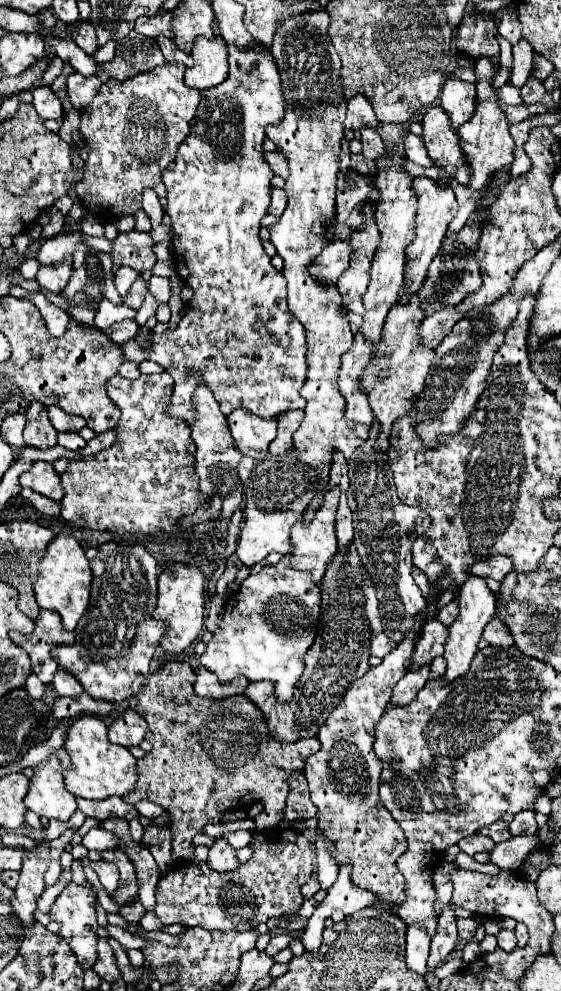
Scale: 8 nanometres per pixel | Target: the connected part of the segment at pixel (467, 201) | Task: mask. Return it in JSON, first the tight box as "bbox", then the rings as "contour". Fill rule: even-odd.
{"bbox":[447,178,479,236],"contour":[[[449,178],[449,186],[455,190],[457,204],[459,204],[459,212],[457,212],[457,216],[453,218],[453,222],[449,224],[447,236],[451,236],[451,232],[463,228],[463,224],[467,222],[467,218],[471,216],[471,212],[475,210],[475,204],[477,204],[477,200],[479,200],[479,192],[475,192],[469,184],[461,184],[461,182],[457,182],[455,178]]]}

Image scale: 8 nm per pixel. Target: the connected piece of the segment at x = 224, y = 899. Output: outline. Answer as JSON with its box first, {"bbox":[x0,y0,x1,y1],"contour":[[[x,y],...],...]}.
{"bbox":[155,826,313,932],"contour":[[[293,826],[273,830],[273,834],[257,832],[253,842],[253,856],[241,864],[235,872],[215,872],[209,868],[207,862],[203,864],[175,864],[169,868],[165,876],[159,878],[155,888],[155,914],[163,924],[183,924],[183,926],[201,926],[207,930],[237,930],[245,932],[251,928],[257,928],[261,922],[267,922],[273,916],[297,912],[303,904],[301,886],[307,882],[307,878],[313,872],[313,852],[307,842],[307,838],[295,830]]]}

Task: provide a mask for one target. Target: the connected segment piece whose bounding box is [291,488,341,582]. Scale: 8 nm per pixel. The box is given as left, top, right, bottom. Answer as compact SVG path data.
M329 488L323 496L323 504L321 508L317 508L313 520L303 520L299 518L293 528L291 528L291 542L293 542L293 568L297 570L309 570L313 574L313 582L321 582L327 564L331 562L331 558L337 552L337 538L335 538L335 512L339 506L339 496L341 490L339 488Z

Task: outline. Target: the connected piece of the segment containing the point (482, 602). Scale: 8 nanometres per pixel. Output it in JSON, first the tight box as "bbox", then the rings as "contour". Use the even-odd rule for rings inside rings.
{"bbox":[445,578,495,682],"contour":[[[467,578],[459,590],[459,618],[451,624],[451,634],[445,644],[445,658],[447,658],[445,682],[455,680],[457,676],[461,676],[469,670],[469,664],[477,652],[477,644],[481,640],[481,634],[483,634],[485,626],[493,620],[493,614],[495,614],[493,592],[487,588],[487,584],[481,578]]]}

